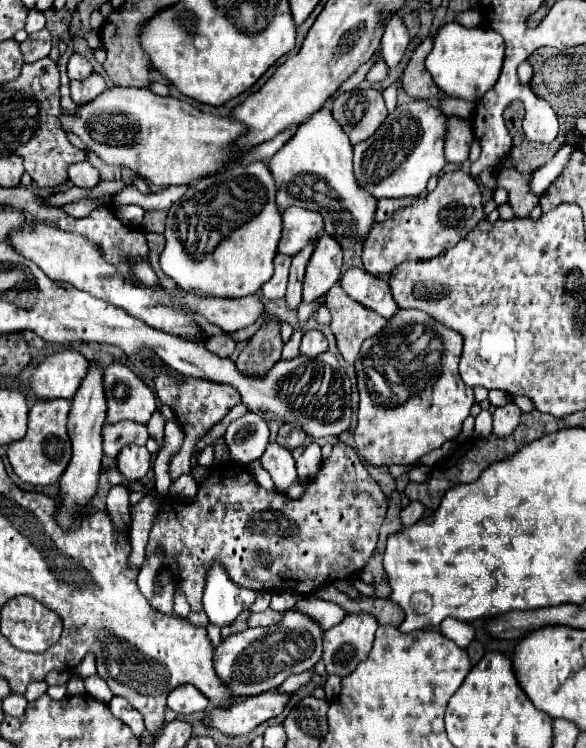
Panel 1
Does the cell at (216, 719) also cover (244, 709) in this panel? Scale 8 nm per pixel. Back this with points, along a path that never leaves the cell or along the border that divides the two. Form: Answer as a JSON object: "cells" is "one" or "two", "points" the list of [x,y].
{"cells":"one","points":[[227,716]]}

